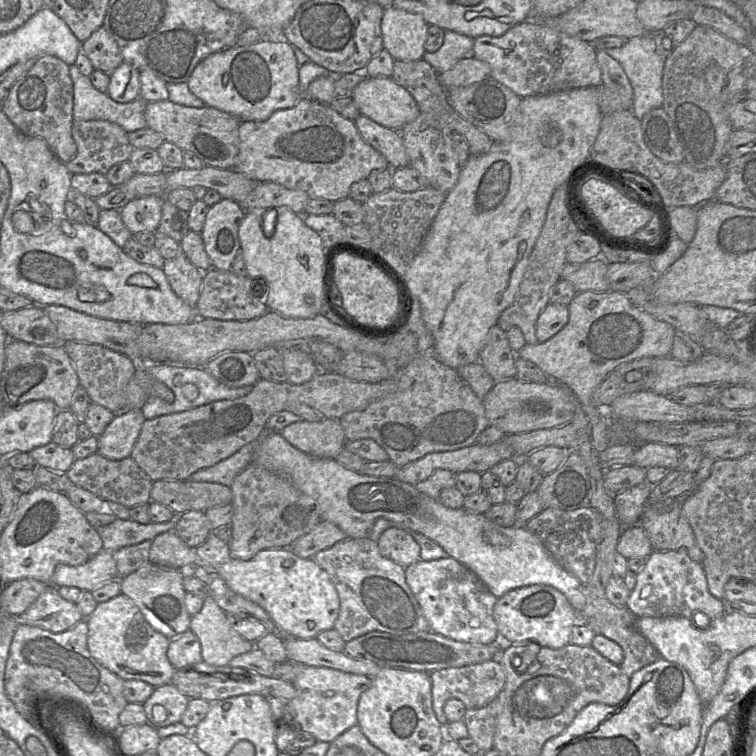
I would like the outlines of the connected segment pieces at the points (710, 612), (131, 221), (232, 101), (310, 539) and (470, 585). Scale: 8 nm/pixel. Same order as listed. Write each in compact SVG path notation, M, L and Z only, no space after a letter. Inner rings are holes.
M684 548L652 552L648 556L644 568L636 575L635 588L631 592L625 607L638 618L685 617L698 629L707 628L714 619L727 610L727 604L710 593L702 564L693 561Z
M159 195L137 197L120 210L122 221L133 235L156 233L164 202L164 196Z
M262 38L250 46L233 46L202 60L192 72L188 86L205 105L217 108L242 120L265 121L275 111L293 107L303 96L299 90L299 65L293 46L286 40Z
M322 520L314 529L299 537L288 548L301 558L312 558L321 550L345 540L346 534L335 524Z
M454 558L419 560L405 568L405 578L429 623L431 632L473 644L500 641L493 618L493 608L498 598L472 571Z

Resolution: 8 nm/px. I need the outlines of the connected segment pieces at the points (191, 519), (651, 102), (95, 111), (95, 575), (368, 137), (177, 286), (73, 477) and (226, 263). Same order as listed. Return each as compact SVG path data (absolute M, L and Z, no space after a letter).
M188 510L176 515L178 520L174 532L191 548L195 549L204 543L213 531L204 511Z
M649 33L626 39L626 42L618 48L607 48L604 51L622 66L633 91L631 111L639 120L651 109L662 107L663 88L662 77L665 61L656 53L656 44Z
M75 65L69 67L74 90L74 120L106 120L118 124L127 133L147 127L145 100L137 98L128 103L116 102L107 93L98 91L90 78L84 76Z
M102 549L84 564L58 564L50 584L54 587L76 587L82 591L92 592L101 584L114 579L118 579L115 559L112 552Z
M360 115L354 122L362 138L386 158L391 169L409 165L399 131L384 127L364 115Z
M184 253L166 260L162 269L175 294L195 307L200 297L204 272L194 266Z
M96 452L86 458L76 459L66 474L74 485L104 500L113 501L128 508L152 501L150 490L153 481L131 457L122 460L110 460Z
M227 198L210 207L200 234L212 268L231 270L240 252L238 228L245 213L241 204Z

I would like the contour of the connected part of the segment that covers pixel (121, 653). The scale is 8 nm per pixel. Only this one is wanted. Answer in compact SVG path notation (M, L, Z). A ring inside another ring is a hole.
M120 593L106 602L98 603L86 621L88 650L101 665L123 680L141 680L154 687L171 682L177 669L167 658L170 639L148 623L131 598Z

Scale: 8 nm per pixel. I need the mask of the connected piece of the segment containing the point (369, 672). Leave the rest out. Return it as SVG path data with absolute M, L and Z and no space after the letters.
M286 638L284 646L288 661L300 665L331 668L371 678L376 676L381 669L374 662L352 659L343 652L328 649L316 638Z

